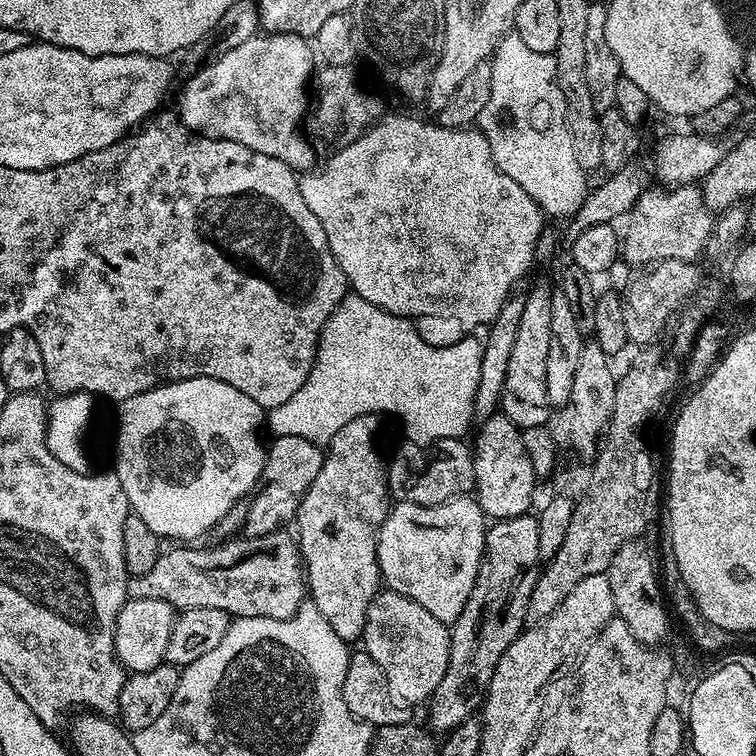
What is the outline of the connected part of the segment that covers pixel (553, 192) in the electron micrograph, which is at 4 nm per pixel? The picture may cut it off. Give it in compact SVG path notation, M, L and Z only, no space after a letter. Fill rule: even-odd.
M509 34L501 40L490 57L492 65L492 77L490 78L490 102L486 102L486 106L482 110L478 127L484 136L490 142L490 154L494 154L494 162L498 166L498 170L502 170L502 174L507 174L509 178L514 178L514 182L518 182L518 186L522 186L522 190L526 190L526 194L530 194L530 198L534 198L534 202L544 213L545 217L564 216L563 218L571 218L573 214L582 206L582 202L587 198L590 191L590 183L586 177L586 170L578 164L578 154L574 154L574 142L570 138L570 130L566 122L566 114L568 107L562 98L562 90L556 81L556 58L552 54L538 54L538 50L530 50L530 46L526 46L526 42L522 42L522 38L518 38L514 34Z

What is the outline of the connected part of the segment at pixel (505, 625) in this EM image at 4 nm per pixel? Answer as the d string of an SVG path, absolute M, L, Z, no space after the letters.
M525 514L509 520L497 520L485 531L484 556L480 560L478 578L470 598L450 626L450 662L446 674L438 682L438 690L426 702L427 727L436 734L453 732L460 724L467 724L481 711L484 695L494 678L494 670L506 654L510 642L524 631L528 619L530 594L542 571L542 557L538 550L538 522L536 516Z

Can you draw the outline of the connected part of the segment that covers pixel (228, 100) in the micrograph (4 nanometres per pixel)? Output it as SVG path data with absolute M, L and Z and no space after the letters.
M285 32L257 34L214 61L193 73L180 96L178 115L184 125L202 136L238 142L278 158L295 172L311 171L316 156L298 128L310 106L310 83L316 68L311 43Z

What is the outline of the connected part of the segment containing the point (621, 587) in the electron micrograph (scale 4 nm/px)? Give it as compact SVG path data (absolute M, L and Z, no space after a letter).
M637 538L623 544L618 554L614 554L606 575L610 582L610 590L614 593L618 619L630 626L630 634L634 634L638 642L660 646L668 632L670 612L662 591L662 576L658 571L657 557L643 544L644 542L643 539Z

